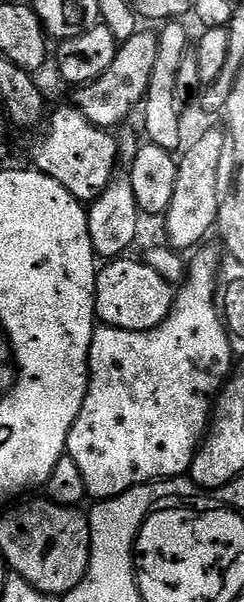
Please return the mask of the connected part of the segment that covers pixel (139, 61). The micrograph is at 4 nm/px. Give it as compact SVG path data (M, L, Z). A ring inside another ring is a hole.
M156 33L133 34L126 42L124 39L117 47L117 55L111 68L107 68L107 72L103 72L103 76L99 76L94 82L76 87L72 91L72 105L96 126L114 128L113 126L119 125L120 122L127 121L129 113L136 106L138 109L142 105L147 88L151 84L151 68L155 66L156 55Z

